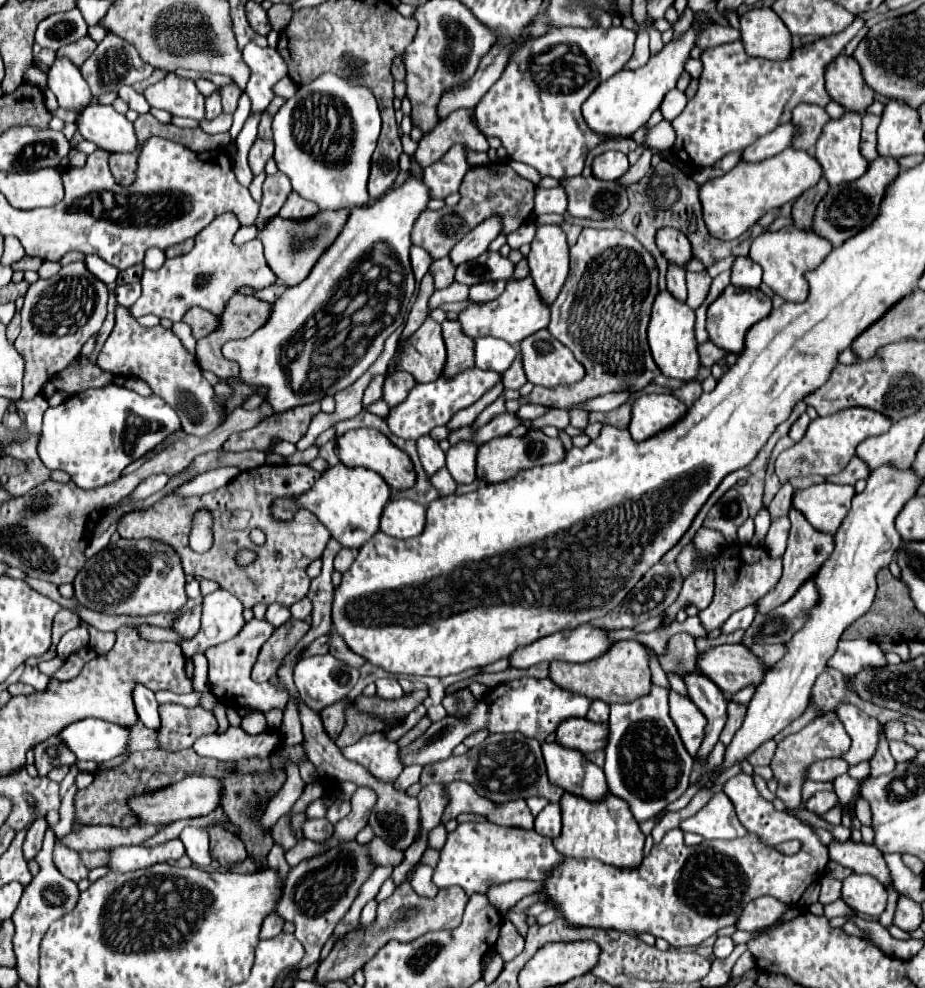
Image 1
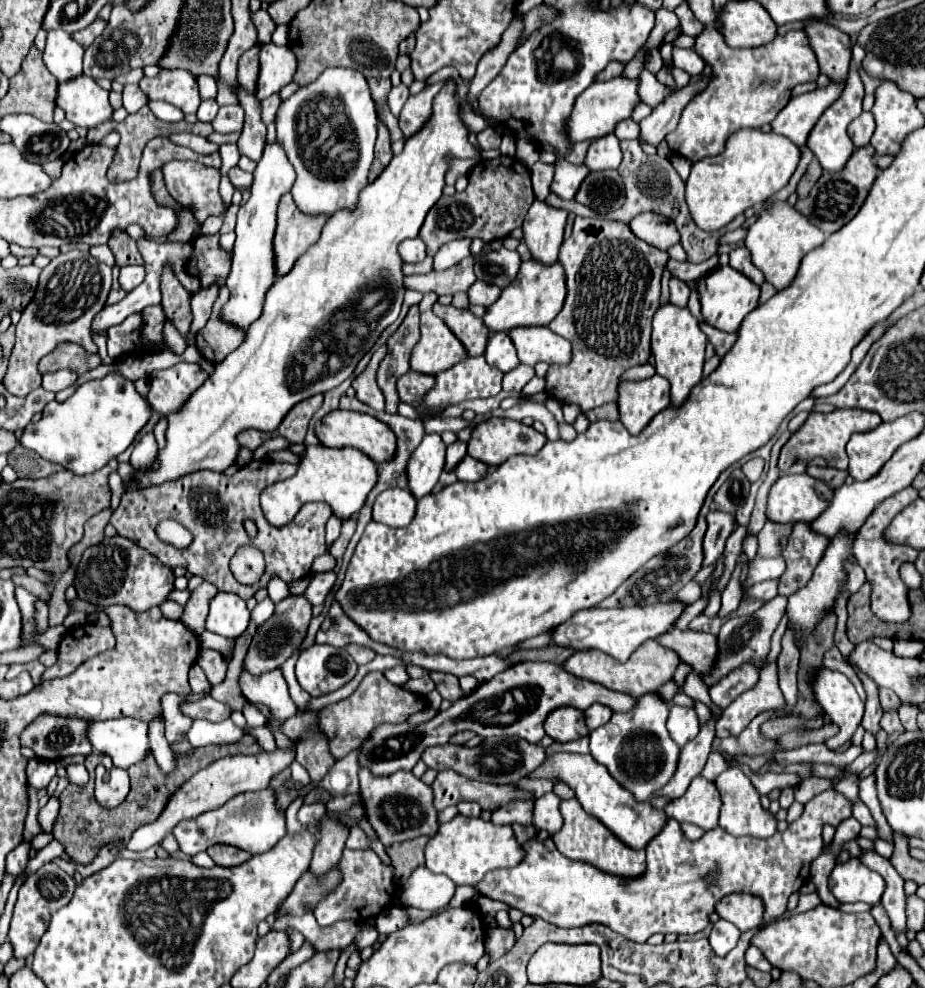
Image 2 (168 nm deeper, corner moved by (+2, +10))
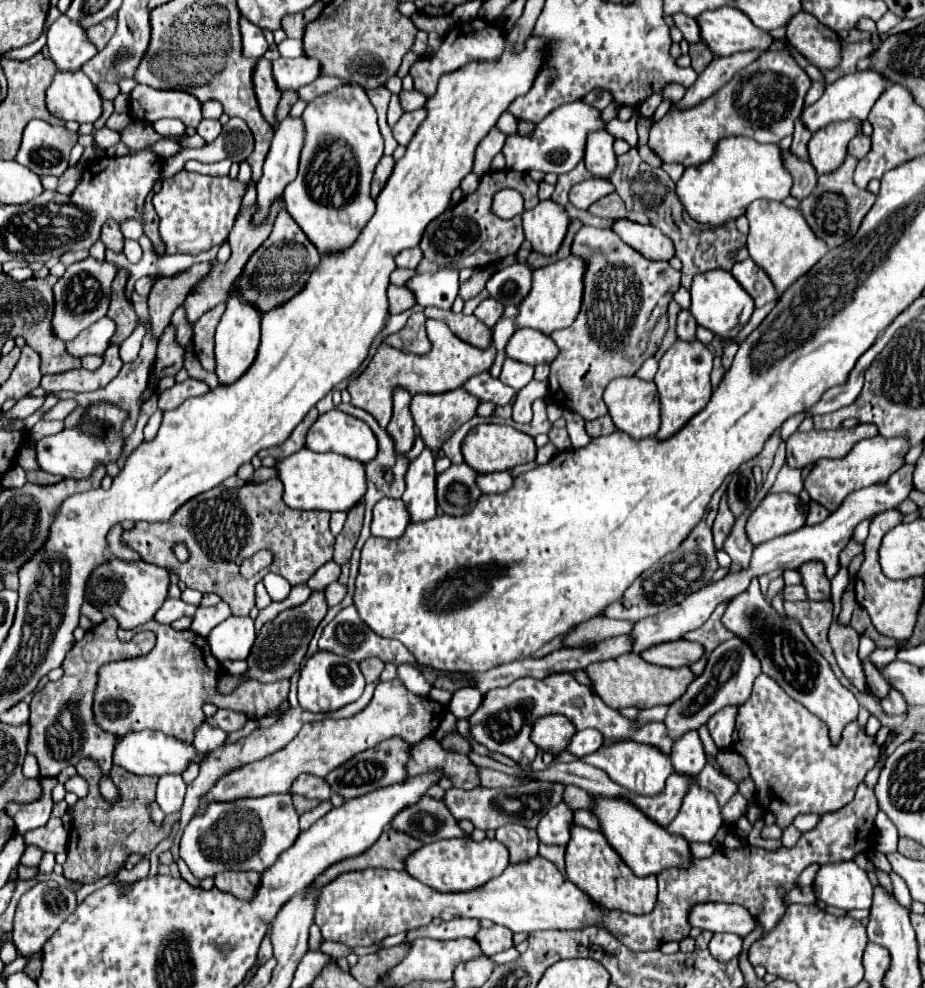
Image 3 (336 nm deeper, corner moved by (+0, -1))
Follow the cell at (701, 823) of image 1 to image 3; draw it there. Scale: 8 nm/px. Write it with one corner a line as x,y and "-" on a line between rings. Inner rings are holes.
691,783
681,809
667,831
671,835
685,837
689,843
709,843
721,825
723,819
717,797
711,791

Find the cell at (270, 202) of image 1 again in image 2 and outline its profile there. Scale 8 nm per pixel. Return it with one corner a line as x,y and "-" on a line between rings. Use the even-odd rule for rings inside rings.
275,142
265,146
263,158
257,162
253,172
255,180
251,184
251,198
241,206
237,214
237,240
233,246
233,266
227,276
227,288
231,290
231,298
223,308
223,320
241,328
249,328
261,316
263,296
275,282
275,266
273,266
273,236
275,236
275,214
277,204
285,192
291,190
295,180
295,170
285,156
285,150

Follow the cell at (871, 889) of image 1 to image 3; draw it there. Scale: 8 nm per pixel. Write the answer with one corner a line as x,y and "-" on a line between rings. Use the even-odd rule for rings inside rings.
855,861
821,865
813,881
813,891
817,901
847,911
869,909
873,899
873,885

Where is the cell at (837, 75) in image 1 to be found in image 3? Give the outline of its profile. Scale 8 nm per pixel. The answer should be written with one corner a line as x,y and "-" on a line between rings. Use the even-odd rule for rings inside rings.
799,13
787,23
787,41
803,55
809,63
819,69
831,69
839,63
841,41
837,35
823,27
813,15

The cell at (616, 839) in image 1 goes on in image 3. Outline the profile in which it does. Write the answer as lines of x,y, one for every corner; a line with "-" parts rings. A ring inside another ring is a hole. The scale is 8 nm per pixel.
575,825
571,829
571,841
567,843
565,851
565,865
567,865
567,879
575,883
581,891
585,891
597,905
603,909
617,909
627,911
631,915
645,915
653,911
657,899
657,879
655,875
637,877
615,853
615,849
607,843
601,831
591,831
585,827

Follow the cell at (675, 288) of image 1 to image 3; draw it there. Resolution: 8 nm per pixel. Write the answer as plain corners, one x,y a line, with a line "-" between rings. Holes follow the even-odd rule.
681,311
679,317
677,317
677,335
679,339
683,341
695,341
695,329
697,329
697,323
693,319
693,315
689,311

